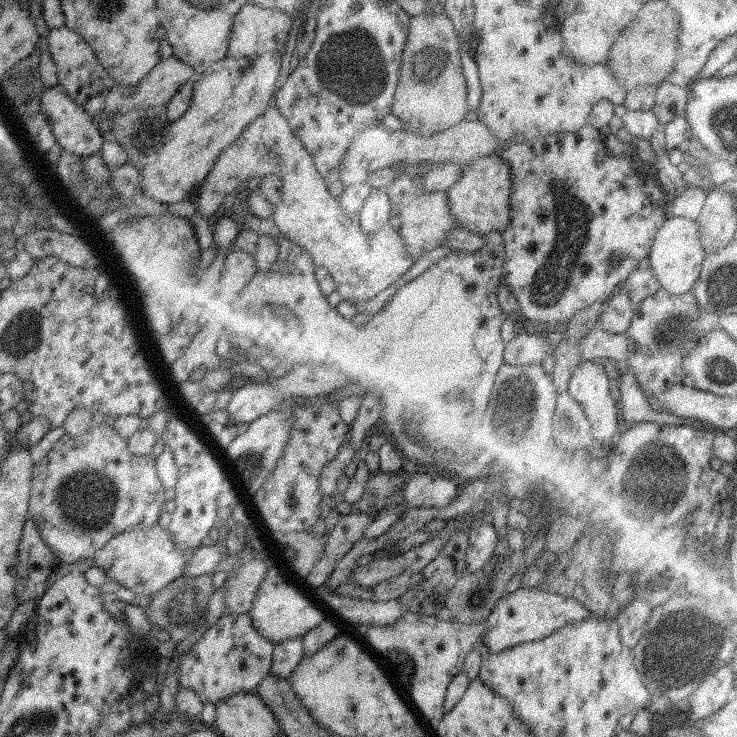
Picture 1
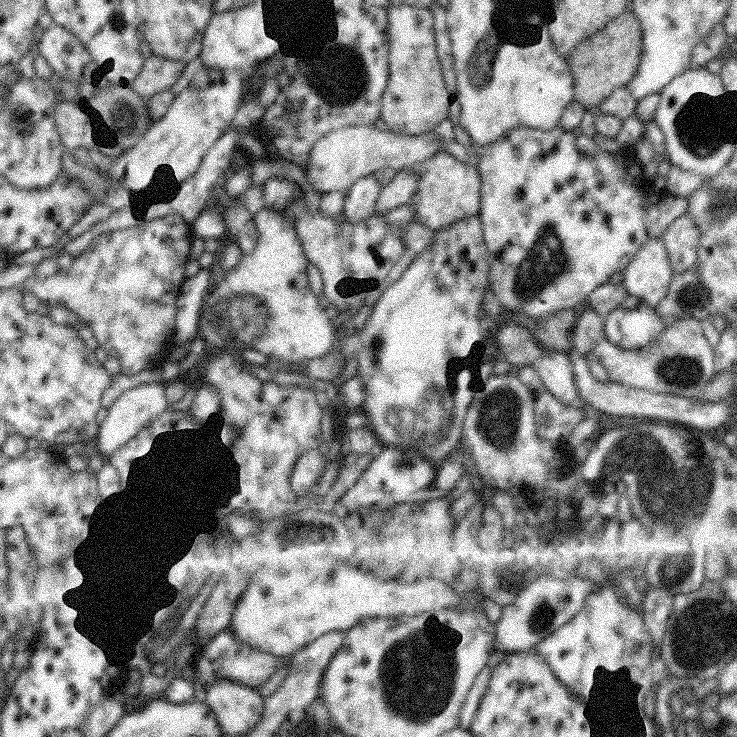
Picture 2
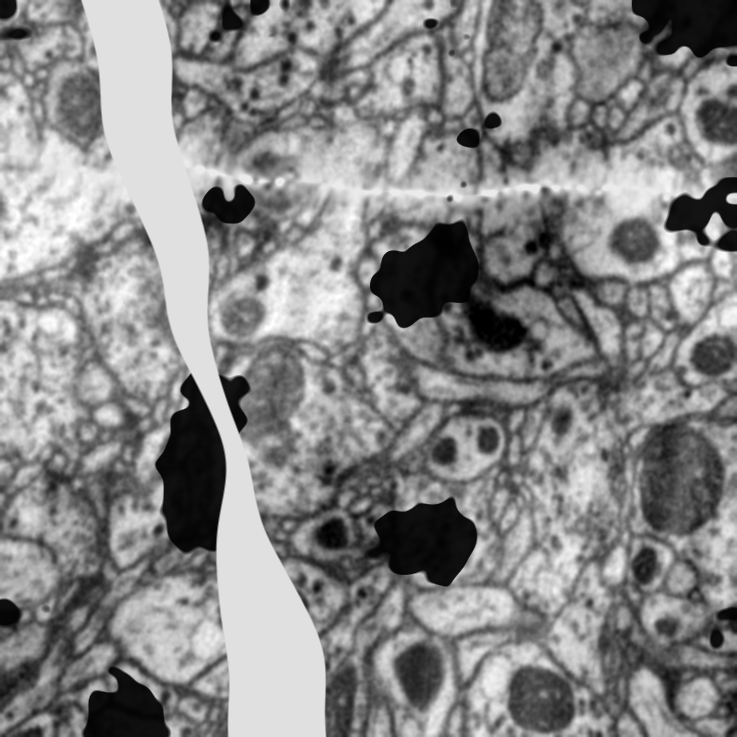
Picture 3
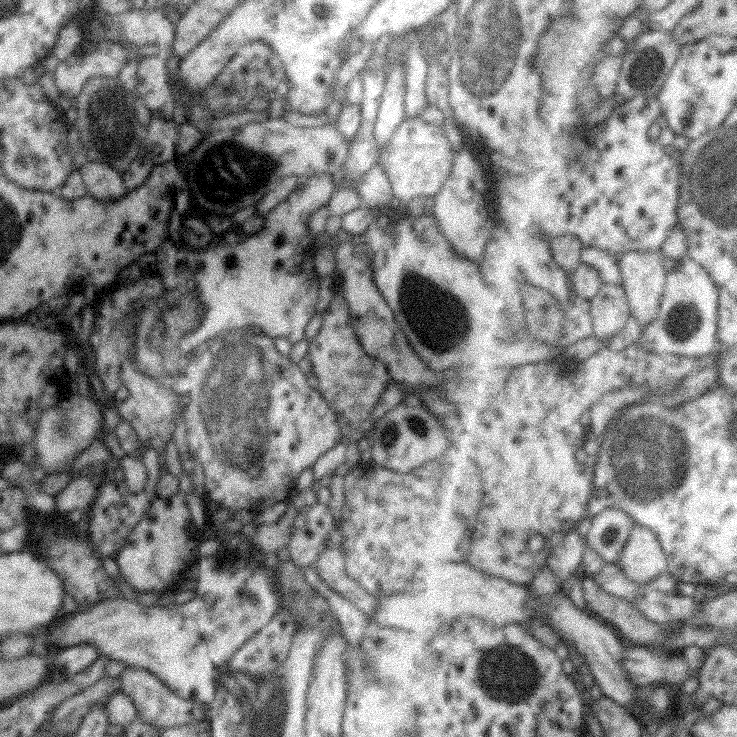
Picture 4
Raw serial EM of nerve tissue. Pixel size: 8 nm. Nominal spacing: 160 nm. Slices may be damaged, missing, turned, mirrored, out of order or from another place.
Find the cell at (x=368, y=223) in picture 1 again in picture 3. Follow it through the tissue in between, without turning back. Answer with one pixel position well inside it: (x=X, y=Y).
(x=405, y=146)

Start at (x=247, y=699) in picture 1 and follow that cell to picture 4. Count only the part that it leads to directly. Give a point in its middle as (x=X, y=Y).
(x=156, y=704)

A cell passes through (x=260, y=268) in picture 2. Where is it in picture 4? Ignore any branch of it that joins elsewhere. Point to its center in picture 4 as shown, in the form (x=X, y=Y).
(x=270, y=283)

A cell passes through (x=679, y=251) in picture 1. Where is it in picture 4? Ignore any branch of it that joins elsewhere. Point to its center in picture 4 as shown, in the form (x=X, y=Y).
(x=644, y=277)

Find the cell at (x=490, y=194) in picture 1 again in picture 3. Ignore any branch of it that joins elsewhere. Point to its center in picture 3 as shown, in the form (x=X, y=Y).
(x=446, y=176)

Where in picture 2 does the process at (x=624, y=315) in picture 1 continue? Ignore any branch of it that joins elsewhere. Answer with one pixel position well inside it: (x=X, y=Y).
(x=589, y=331)

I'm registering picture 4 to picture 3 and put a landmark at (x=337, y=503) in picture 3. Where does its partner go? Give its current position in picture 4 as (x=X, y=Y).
(x=299, y=498)

